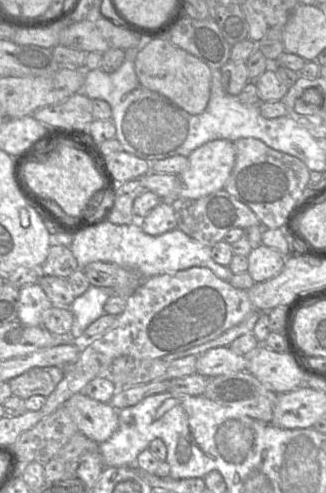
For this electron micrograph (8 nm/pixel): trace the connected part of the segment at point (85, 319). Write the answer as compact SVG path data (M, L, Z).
M90 285L82 295L74 299L69 307L73 313L70 333L79 343L88 342L84 339L84 331L105 313L104 304L112 295L111 289Z

